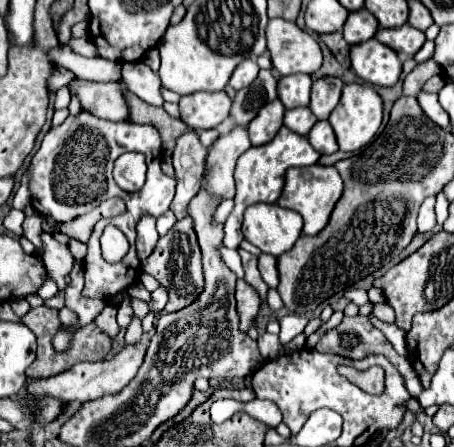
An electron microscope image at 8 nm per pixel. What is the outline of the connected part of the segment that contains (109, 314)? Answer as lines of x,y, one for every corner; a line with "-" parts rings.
105,306
105,310
97,316
97,320
95,320
95,324
103,330
103,332
107,332
111,338
115,338
117,334
119,334
119,324
117,324
117,320
115,320
115,314
117,314
117,306

